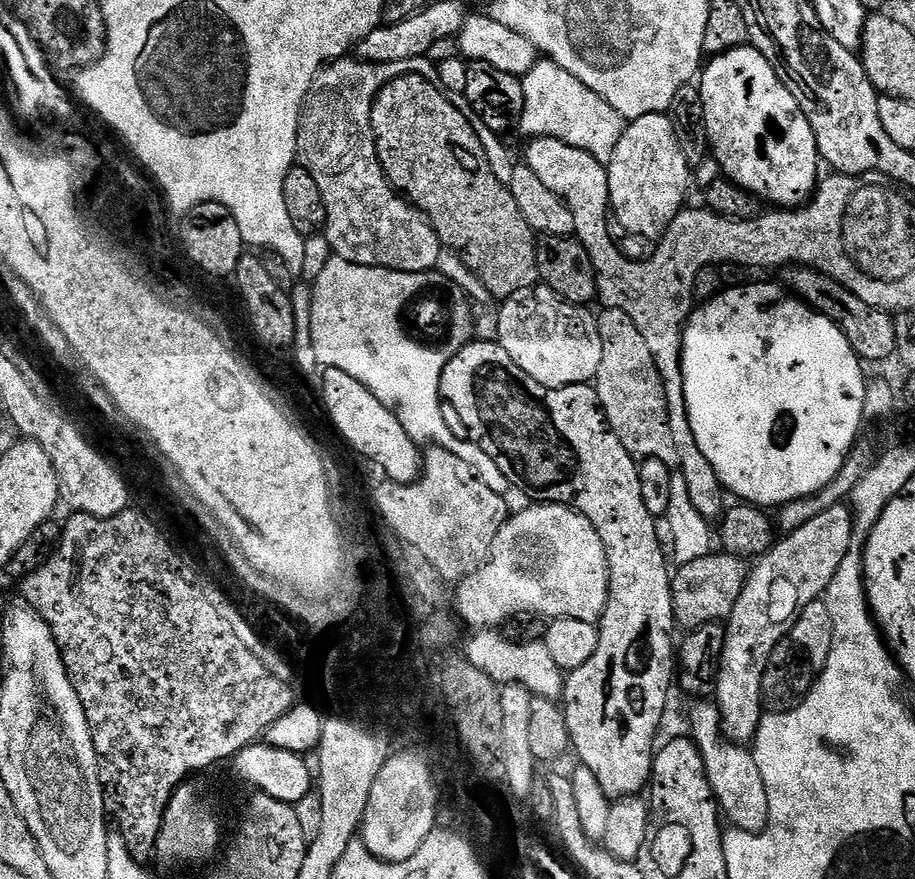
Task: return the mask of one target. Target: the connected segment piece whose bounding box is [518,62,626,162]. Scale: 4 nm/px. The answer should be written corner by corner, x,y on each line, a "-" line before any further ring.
551,62
537,63
536,67
523,77
522,83
524,86
524,109
520,115
518,128
519,131
525,132
525,137
554,138
575,148
586,150
601,162
611,160
614,150
618,146
618,138
622,138
624,133
626,121
607,102
598,98
598,94
594,94
594,90
590,90
585,84
578,82
578,78
574,78
574,74
562,70
557,64

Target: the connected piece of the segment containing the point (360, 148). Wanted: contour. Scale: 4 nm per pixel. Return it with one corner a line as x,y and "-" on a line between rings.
341,58
325,64
306,94
296,135
299,167
305,168
310,178
318,182
318,190
322,190
322,202
328,215
326,235
333,253
355,264
389,268
391,272
431,272
436,268
442,251
438,234
434,234
424,213
415,204
409,204
385,176
372,133
372,107
377,94
394,78
411,75
425,76
427,80
435,81
436,65
424,58
389,64
372,64
359,58

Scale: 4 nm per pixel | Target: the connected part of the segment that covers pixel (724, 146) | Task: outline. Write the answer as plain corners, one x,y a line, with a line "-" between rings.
751,46
732,48
728,52
722,53
720,56
711,57
711,59
703,65
702,71
698,76
698,87
700,90
700,97
702,98
704,125
708,131
710,152
715,160
720,163
721,173
723,173
727,179
733,180
740,188
747,190
751,196
759,196
765,205
775,206
780,210
787,210
789,208
799,208
807,204
812,198
812,193
816,190
818,177
821,175
820,168
822,169
822,161
820,158
820,151
816,148
814,130
810,126
806,114
802,114
802,110
798,106
794,94
790,94
790,90
786,90
786,86
780,81
778,74
770,66
770,62
767,58
765,58
757,48

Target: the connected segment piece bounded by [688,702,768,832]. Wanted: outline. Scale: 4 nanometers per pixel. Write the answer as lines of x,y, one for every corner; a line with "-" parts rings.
715,703
694,705
692,713
688,716
688,724
692,727
690,739
704,759
704,773
708,775
708,785
712,788
712,795
719,811
723,813
726,820
726,815
728,815
728,820
732,823
729,825
733,829
742,832
761,832
768,824
768,795
766,794
766,786
762,782
762,774
756,765
755,755
744,749
747,747
736,742
730,742
725,738
724,731
720,729
720,711
716,709

